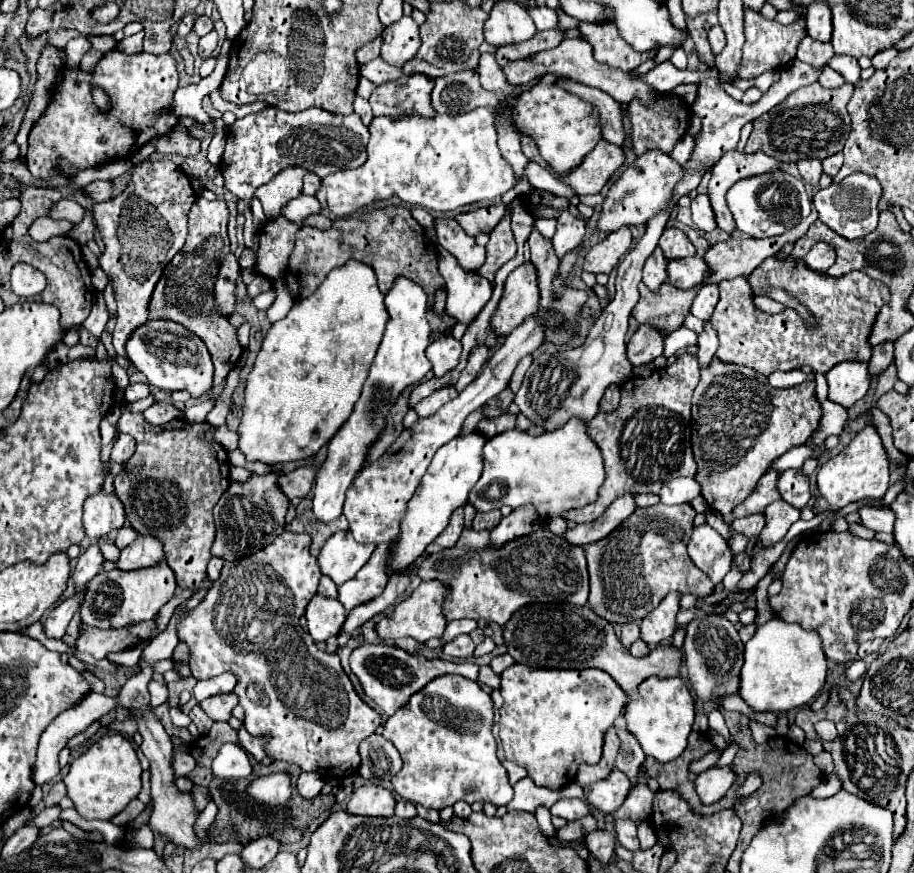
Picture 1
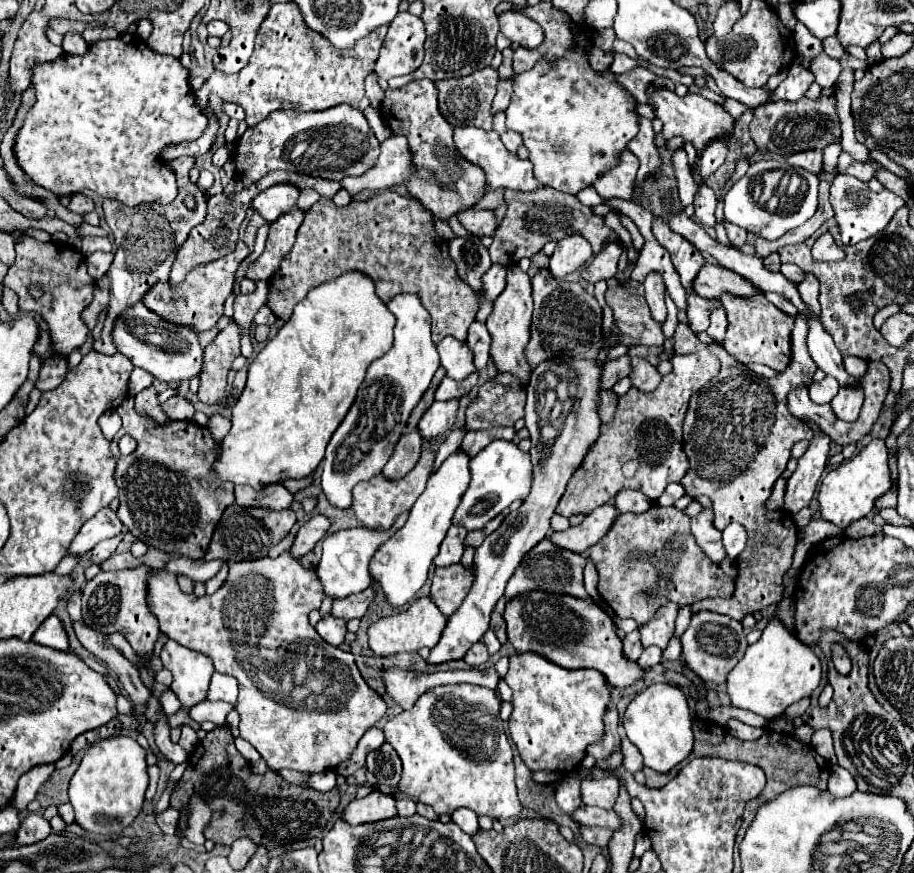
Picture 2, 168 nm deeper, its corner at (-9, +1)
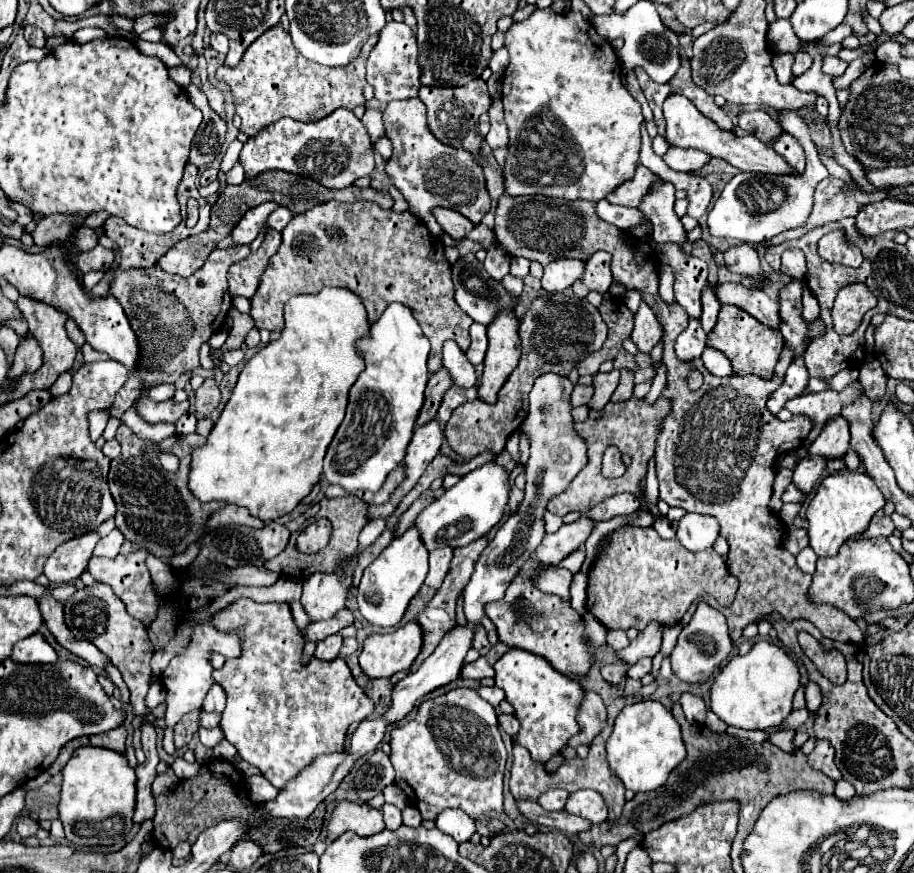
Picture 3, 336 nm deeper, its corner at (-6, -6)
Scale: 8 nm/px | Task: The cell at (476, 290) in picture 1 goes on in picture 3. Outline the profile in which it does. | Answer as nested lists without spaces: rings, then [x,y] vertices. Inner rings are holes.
[[[492,246],[492,248],[488,248],[488,256],[484,260],[484,268],[496,282],[500,282],[508,274],[510,258],[508,258],[508,254],[504,250],[500,250],[498,246]]]

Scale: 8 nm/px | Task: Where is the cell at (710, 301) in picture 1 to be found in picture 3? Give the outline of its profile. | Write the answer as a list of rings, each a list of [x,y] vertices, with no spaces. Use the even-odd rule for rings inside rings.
[[[690,318],[686,330],[676,338],[676,356],[680,360],[692,360],[702,354],[706,346],[706,332],[700,328],[698,318]]]

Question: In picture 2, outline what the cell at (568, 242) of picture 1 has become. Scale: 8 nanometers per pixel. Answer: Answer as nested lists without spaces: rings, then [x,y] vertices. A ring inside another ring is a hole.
[[[565,237],[557,243],[555,253],[551,255],[549,271],[555,279],[565,279],[569,273],[583,267],[591,259],[591,255],[591,245],[583,241],[583,237]]]

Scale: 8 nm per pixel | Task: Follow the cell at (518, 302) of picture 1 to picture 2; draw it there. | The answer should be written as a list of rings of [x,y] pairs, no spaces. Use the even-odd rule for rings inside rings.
[[[517,265],[507,267],[507,285],[505,291],[493,301],[493,313],[485,321],[489,333],[491,333],[491,359],[499,373],[509,371],[521,377],[523,381],[529,381],[529,365],[525,359],[525,345],[529,341],[529,325],[531,325],[531,279],[527,273],[523,273]]]

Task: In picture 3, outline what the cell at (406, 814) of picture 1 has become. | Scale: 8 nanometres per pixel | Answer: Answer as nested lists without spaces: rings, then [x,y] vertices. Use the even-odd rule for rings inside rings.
[[[384,804],[384,806],[382,806],[382,814],[384,814],[384,822],[386,822],[386,828],[388,828],[388,830],[396,830],[396,828],[402,826],[402,820],[400,820],[402,812],[400,812],[396,806]]]

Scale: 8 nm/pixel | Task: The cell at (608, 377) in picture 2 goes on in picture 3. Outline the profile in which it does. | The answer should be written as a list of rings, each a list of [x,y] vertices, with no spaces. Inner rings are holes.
[[[576,384],[574,386],[574,392],[572,392],[572,406],[580,406],[580,404],[588,404],[590,398],[594,394],[594,386],[582,386],[582,384]]]

